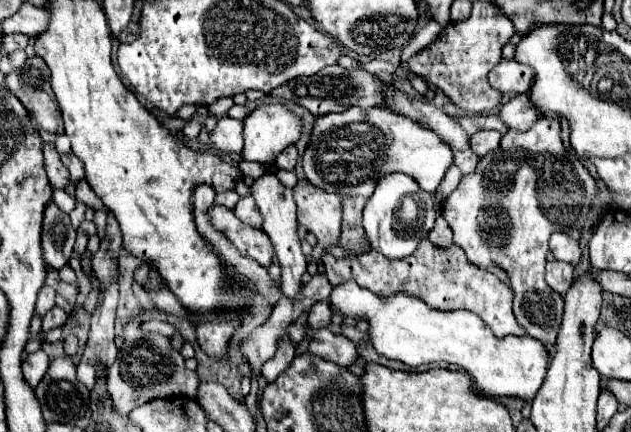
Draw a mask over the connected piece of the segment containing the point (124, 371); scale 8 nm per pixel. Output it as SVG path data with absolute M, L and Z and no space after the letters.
M129 317L123 331L123 347L117 353L115 363L107 371L107 387L113 399L113 405L123 415L131 413L135 407L153 401L157 397L185 395L195 399L199 379L195 371L185 367L185 359L179 351L173 349L171 337L161 333L143 333L141 317Z

